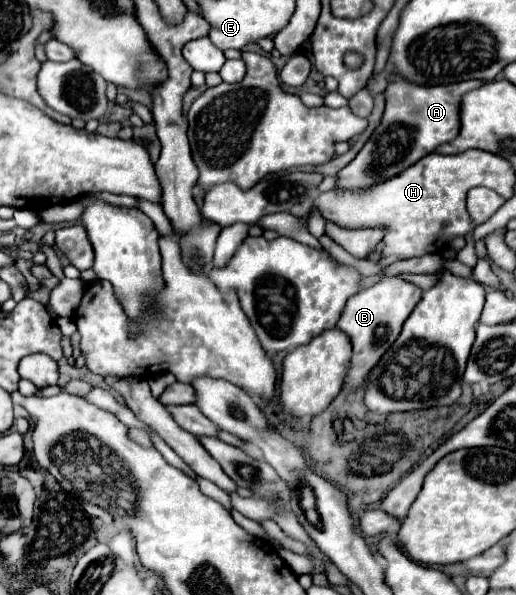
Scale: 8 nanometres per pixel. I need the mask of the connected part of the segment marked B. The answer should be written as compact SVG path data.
M398 276L382 278L378 284L366 290L360 290L358 294L348 298L342 310L342 316L336 324L336 328L348 334L352 342L352 358L350 358L350 366L344 380L346 390L356 390L368 382L368 372L380 362L384 352L398 338L404 320L410 316L410 312L420 302L420 298L422 298L422 290L414 284L400 280Z

